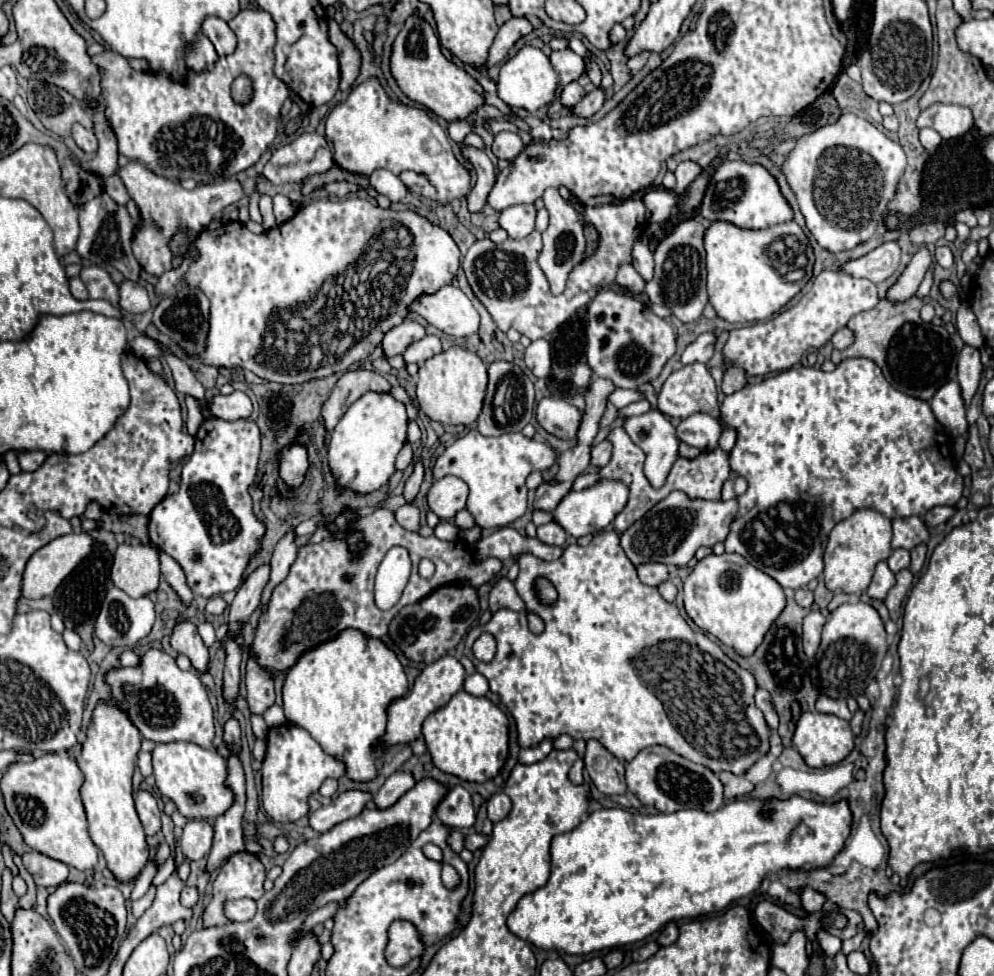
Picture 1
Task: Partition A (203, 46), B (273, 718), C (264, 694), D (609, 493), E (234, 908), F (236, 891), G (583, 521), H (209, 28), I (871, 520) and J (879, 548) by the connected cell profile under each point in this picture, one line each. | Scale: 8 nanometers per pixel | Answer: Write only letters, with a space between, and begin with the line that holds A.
A
B
C
D G
E
F
H
I J

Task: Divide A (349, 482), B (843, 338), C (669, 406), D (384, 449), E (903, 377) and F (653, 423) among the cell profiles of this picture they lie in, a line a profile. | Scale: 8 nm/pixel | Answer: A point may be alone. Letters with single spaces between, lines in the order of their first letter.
A D
B
C
E
F

